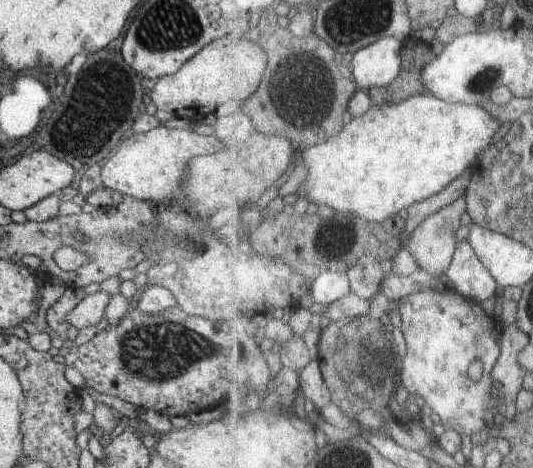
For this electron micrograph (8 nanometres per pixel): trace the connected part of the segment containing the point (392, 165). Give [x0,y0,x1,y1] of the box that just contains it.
[297,92,501,222]

